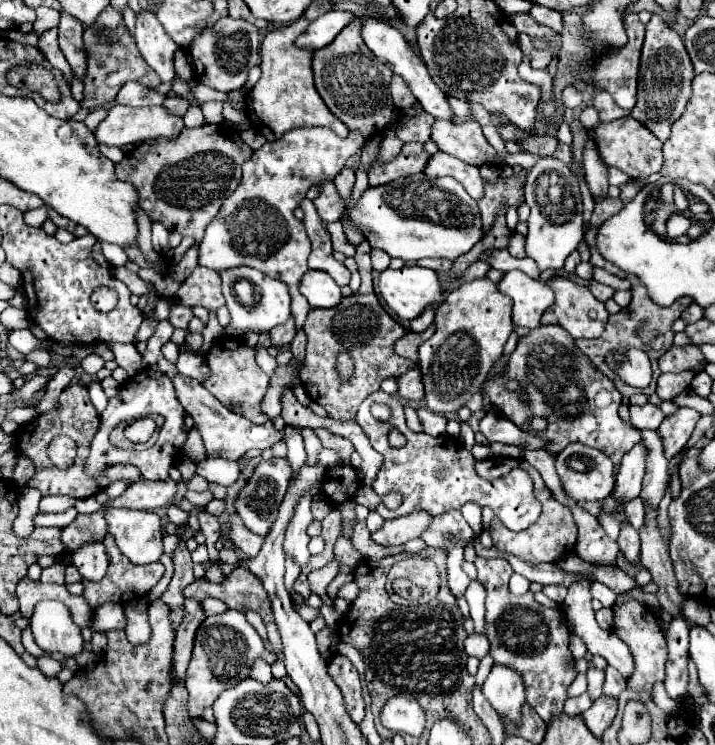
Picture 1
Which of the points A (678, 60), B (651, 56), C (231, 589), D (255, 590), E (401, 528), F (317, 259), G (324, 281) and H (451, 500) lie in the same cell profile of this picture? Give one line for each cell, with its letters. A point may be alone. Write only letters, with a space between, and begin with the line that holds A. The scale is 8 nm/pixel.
A B
C D
E
F
G
H

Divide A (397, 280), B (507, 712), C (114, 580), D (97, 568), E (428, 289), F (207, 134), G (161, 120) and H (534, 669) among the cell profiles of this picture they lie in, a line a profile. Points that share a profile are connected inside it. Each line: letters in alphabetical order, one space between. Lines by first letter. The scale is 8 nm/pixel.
A E
B
C
D
F
G
H

